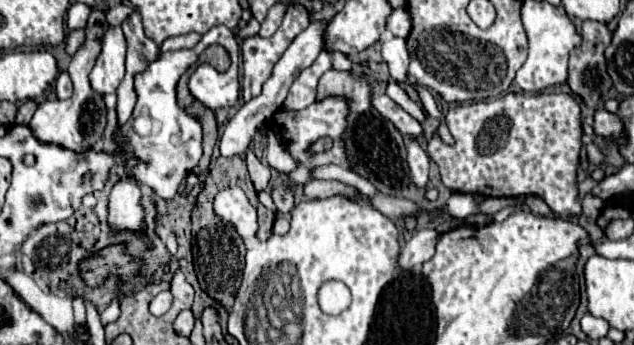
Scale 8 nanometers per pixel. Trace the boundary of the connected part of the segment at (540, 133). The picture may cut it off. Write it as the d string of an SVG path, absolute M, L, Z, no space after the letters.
M508 92L490 102L472 102L454 106L446 114L446 124L454 136L454 146L446 146L434 136L428 144L428 156L438 164L442 182L452 192L480 194L480 196L540 196L558 216L578 216L580 202L576 190L576 168L582 148L580 106L570 94L538 94L524 96Z

